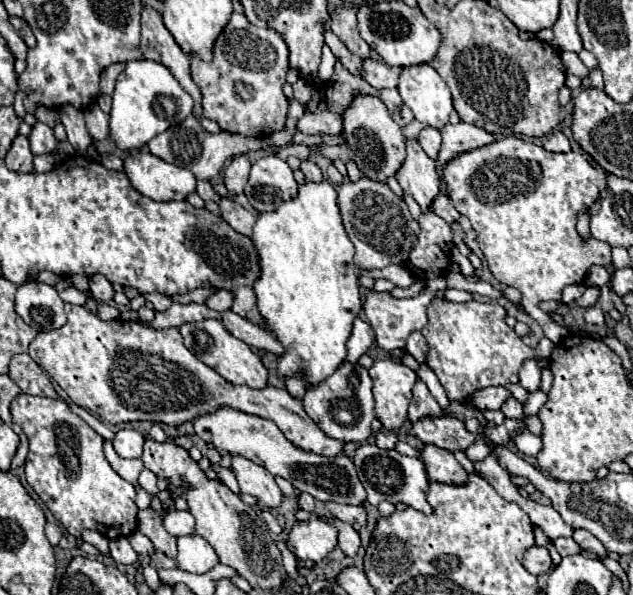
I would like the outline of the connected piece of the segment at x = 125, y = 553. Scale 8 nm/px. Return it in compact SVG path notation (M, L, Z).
M126 537L110 539L110 555L116 563L122 563L122 565L130 565L130 563L138 561L138 553L130 547Z

